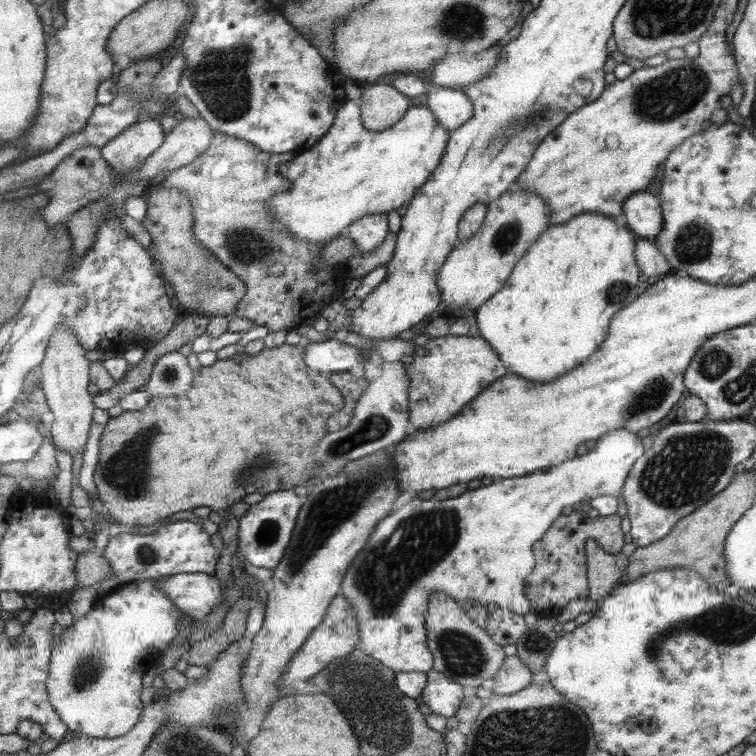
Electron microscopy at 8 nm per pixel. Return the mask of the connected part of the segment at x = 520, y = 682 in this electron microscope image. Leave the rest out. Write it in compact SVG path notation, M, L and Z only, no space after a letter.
M505 656L500 670L492 678L493 695L510 695L523 690L531 682L531 671L516 657Z

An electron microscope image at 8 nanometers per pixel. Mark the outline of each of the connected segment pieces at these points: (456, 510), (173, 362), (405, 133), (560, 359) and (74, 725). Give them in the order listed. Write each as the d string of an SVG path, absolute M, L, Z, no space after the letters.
M619 428L595 440L595 447L586 454L550 467L546 472L535 471L531 475L493 480L488 486L481 485L453 499L420 500L416 497L390 512L376 525L365 548L345 571L340 586L339 594L352 602L353 612L356 613L358 645L362 651L394 673L431 671L432 653L427 645L424 616L428 612L429 594L435 592L443 592L461 605L467 601L477 602L481 606L493 602L499 608L507 608L521 616L531 612L531 605L524 593L524 580L536 567L533 543L552 527L563 507L572 507L582 498L619 497L625 476L641 454L643 444L637 432Z
M173 350L153 362L149 378L141 387L151 399L156 399L158 395L177 395L189 390L193 375L185 356L179 354L178 350Z
M346 100L344 106L337 111L327 134L315 147L310 147L308 151L293 157L293 160L281 164L281 176L291 180L293 186L270 200L269 209L273 210L273 220L285 224L285 228L293 232L297 240L326 243L327 240L343 235L353 220L369 214L395 211L403 202L412 199L439 166L447 147L447 135L448 130L437 121L429 108L419 105L413 105L405 111L403 118L392 127L381 132L371 132L360 119L358 101Z
M581 213L565 224L549 226L540 235L537 242L529 247L528 254L523 255L519 262L516 263L516 266L512 268L511 274L505 280L504 287L475 310L476 327L479 329L480 336L484 337L492 345L497 356L504 361L507 372L515 373L523 379L532 380L532 382L550 383L563 377L565 373L569 373L571 368L579 366L579 364L585 362L588 356L595 354L599 350L600 344L608 336L608 328L612 316L637 298L635 286L639 284L639 272L637 272L638 266L635 266L636 260L633 260L633 244L636 244L636 242L626 226L619 226L613 221L613 218L599 213Z
M141 579L125 583L107 594L99 596L93 608L73 624L63 628L58 645L52 653L49 671L49 696L60 719L74 735L100 739L112 739L132 730L141 714L139 690L141 678L147 668L155 666L160 652L168 648L180 632L182 612L163 591L159 591L155 579Z

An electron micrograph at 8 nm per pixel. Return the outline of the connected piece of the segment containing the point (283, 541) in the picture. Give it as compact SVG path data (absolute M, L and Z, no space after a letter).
M277 490L264 495L261 502L249 505L249 509L238 520L238 555L253 567L273 569L280 563L292 538L297 516L303 506L302 496L297 490Z

